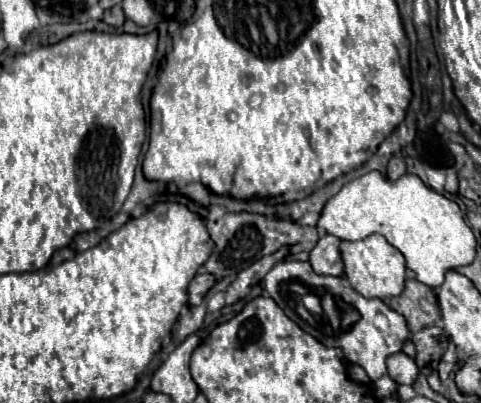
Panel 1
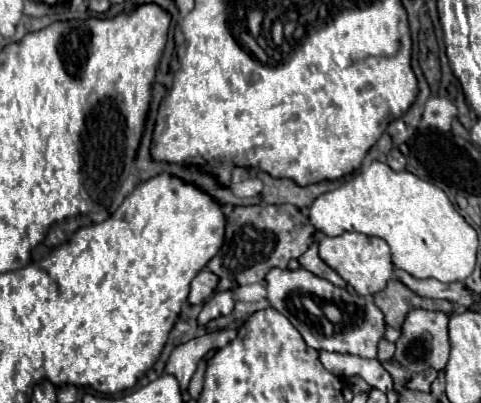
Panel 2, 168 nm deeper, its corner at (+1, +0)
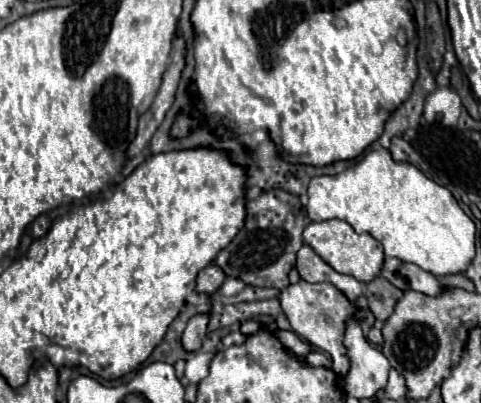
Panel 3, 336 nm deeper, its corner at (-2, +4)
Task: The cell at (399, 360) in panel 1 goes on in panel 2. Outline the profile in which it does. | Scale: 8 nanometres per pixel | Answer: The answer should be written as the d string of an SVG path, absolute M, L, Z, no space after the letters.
M379 340L379 360L381 362L387 362L387 360L391 360L393 358L393 352L395 352L395 344L393 342L387 342L387 340Z

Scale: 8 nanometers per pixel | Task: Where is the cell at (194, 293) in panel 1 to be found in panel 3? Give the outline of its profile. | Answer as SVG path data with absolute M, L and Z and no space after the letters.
M208 264L204 270L198 272L196 278L196 292L198 294L214 294L220 284L224 282L224 272L220 272L220 268L216 264Z

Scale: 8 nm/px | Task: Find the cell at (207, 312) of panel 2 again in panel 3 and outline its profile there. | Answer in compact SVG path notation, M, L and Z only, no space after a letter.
M196 314L190 318L184 334L182 334L182 344L188 352L194 352L202 346L202 340L206 336L206 324L210 320L210 314Z

